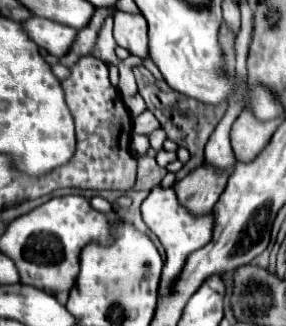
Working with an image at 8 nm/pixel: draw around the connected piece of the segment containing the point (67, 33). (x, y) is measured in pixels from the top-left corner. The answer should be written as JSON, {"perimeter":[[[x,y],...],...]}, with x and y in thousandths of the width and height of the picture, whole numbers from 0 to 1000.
{"perimeter":[[[108,49],[101,67],[80,67],[80,92],[101,104],[101,117],[157,147],[171,166],[185,172],[220,172],[255,123],[262,123],[262,104],[269,92],[262,86],[241,86],[241,80],[220,80],[220,74],[199,74],[185,61],[157,61],[157,55],[136,55],[136,49]]]}

